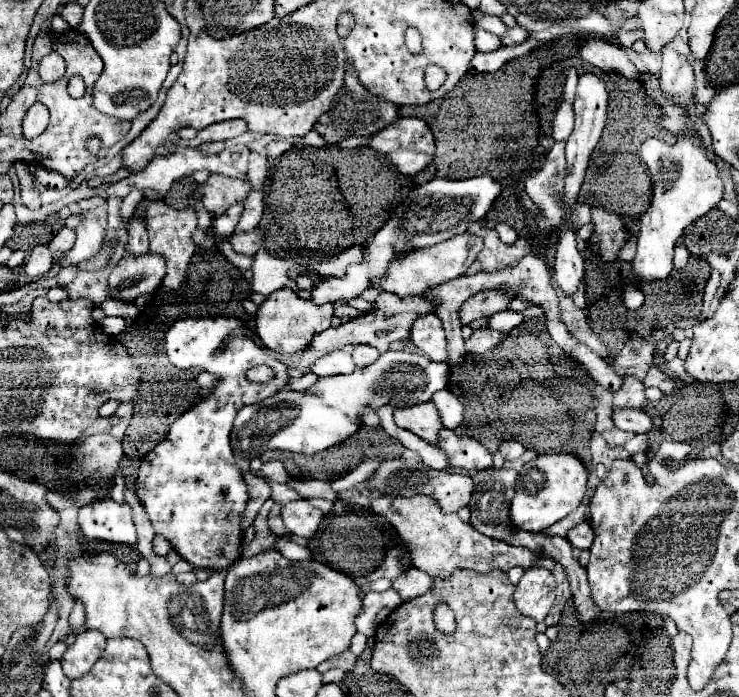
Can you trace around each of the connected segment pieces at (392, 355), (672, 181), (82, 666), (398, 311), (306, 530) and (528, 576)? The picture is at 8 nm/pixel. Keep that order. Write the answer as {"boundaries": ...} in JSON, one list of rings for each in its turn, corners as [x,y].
{"boundaries":[[[[386,351],[376,363],[364,369],[356,367],[350,375],[324,377],[308,391],[282,389],[262,403],[246,405],[238,411],[236,419],[264,419],[264,433],[252,425],[248,427],[248,433],[244,433],[248,437],[234,439],[236,463],[240,471],[246,473],[250,461],[270,449],[308,455],[324,451],[360,429],[360,415],[366,405],[378,409],[384,403],[392,403],[392,407],[408,407],[430,401],[436,391],[448,387],[448,377],[450,367],[446,363],[434,363],[422,355],[406,351]]],[[[686,129],[678,135],[676,143],[668,147],[664,141],[644,141],[640,147],[640,157],[648,165],[650,181],[652,181],[652,201],[644,215],[640,215],[640,235],[638,235],[638,251],[632,261],[632,275],[624,285],[624,305],[630,311],[638,311],[644,303],[642,285],[664,279],[672,271],[674,245],[682,231],[718,205],[722,199],[722,179],[716,165],[708,159],[706,149],[702,145],[702,137],[694,129]]],[[[84,631],[76,637],[76,641],[66,649],[64,657],[60,659],[64,675],[68,679],[84,677],[92,665],[100,659],[102,649],[106,645],[106,637],[100,631]]],[[[382,293],[376,299],[374,305],[376,305],[376,311],[366,313],[360,319],[352,319],[348,323],[342,323],[340,327],[330,327],[324,333],[318,333],[312,339],[312,345],[308,345],[306,351],[314,353],[314,355],[326,355],[326,353],[332,353],[332,351],[340,351],[344,347],[354,347],[354,345],[364,343],[364,345],[374,345],[378,351],[384,353],[392,341],[400,341],[400,339],[408,337],[408,331],[412,329],[412,323],[414,323],[416,317],[432,313],[432,307],[434,307],[428,299],[398,297],[394,293]]],[[[298,499],[282,507],[282,519],[292,535],[310,539],[318,531],[318,525],[322,521],[322,511],[310,505],[306,499]]],[[[532,567],[524,571],[514,591],[514,603],[520,609],[520,613],[536,621],[544,621],[544,617],[552,609],[554,597],[556,597],[556,581],[554,575],[544,567]]]]}

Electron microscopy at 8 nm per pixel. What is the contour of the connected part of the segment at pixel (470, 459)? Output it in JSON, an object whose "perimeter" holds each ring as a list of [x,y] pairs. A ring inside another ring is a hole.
{"perimeter":[[[440,431],[438,447],[446,453],[446,459],[452,469],[464,471],[482,471],[492,467],[492,455],[482,443],[472,437],[460,437],[454,431]]]}

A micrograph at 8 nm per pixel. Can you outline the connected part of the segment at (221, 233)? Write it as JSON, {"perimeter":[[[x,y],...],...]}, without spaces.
{"perimeter":[[[236,203],[232,205],[224,215],[216,217],[214,223],[212,223],[212,235],[222,239],[222,237],[230,237],[238,219],[240,219],[240,213],[244,211],[244,203]]]}

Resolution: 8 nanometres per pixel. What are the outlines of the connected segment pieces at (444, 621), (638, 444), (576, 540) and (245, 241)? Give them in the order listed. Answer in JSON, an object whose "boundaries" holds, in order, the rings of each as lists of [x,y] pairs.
{"boundaries":[[[[440,605],[436,609],[436,627],[444,633],[452,633],[454,631],[454,615],[448,611],[446,605]]],[[[634,435],[626,445],[624,449],[634,455],[634,453],[646,453],[648,451],[648,437],[646,435]]],[[[584,521],[584,523],[576,525],[574,529],[570,529],[568,535],[566,535],[566,539],[568,539],[574,547],[578,547],[578,549],[590,549],[590,545],[592,545],[592,541],[594,541],[594,531],[592,531],[592,527]]],[[[254,229],[254,231],[230,237],[230,243],[232,243],[234,251],[240,253],[240,255],[246,255],[246,257],[252,257],[258,251],[258,247],[262,245],[262,241],[264,241],[262,229]]]]}

